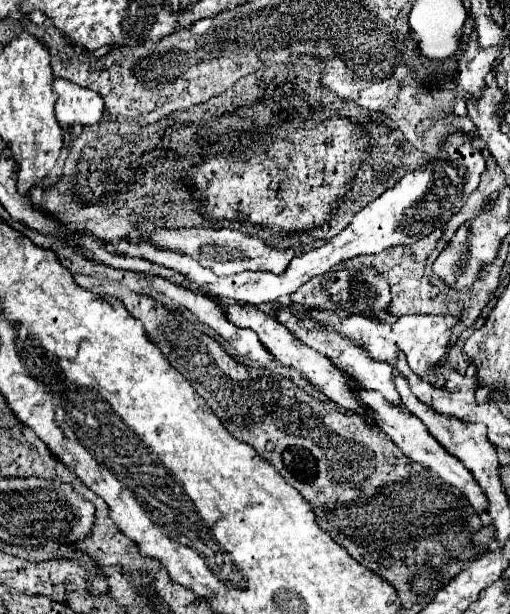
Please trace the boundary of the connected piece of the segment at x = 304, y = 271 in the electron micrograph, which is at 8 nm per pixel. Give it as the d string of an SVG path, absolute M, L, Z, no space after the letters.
M454 133L446 139L442 145L442 151L436 159L430 161L430 169L418 169L412 173L406 173L394 187L386 189L380 197L376 197L372 203L368 203L362 211L354 215L354 219L342 229L338 235L328 239L324 245L314 247L302 255L296 255L284 273L274 275L268 271L242 271L232 277L218 277L212 273L212 269L202 267L196 263L196 259L176 253L176 251L162 251L154 247L152 243L134 243L130 239L120 239L116 243L104 243L104 249L118 255L148 259L156 265L164 265L174 269L176 273L184 275L188 281L196 283L196 291L214 295L218 299L236 299L240 303L274 303L278 299L288 297L294 293L302 283L312 279L314 275L330 271L336 263L366 255L366 253L380 253L394 245L410 245L426 235L430 235L434 229L440 229L446 225L446 221L460 211L466 197L472 193L472 189L478 187L480 175L484 171L484 157L480 151L476 151L470 143L470 139L464 133Z

